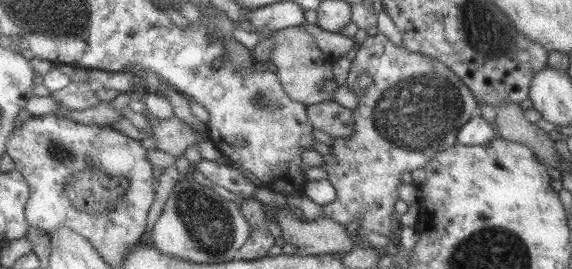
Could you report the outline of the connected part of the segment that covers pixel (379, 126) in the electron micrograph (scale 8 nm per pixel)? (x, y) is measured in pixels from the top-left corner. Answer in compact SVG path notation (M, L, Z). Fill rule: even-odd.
M378 32L366 36L356 49L347 84L357 93L357 108L354 111L356 134L348 138L333 138L333 144L329 145L337 164L324 167L326 178L336 186L338 196L335 202L327 206L321 205L322 216L335 219L343 226L356 220L359 230L367 229L375 234L389 235L393 232L389 230L389 226L393 204L397 202L395 186L401 180L401 172L424 169L438 152L453 146L461 126L478 114L478 102L461 79L441 62L427 55L406 53ZM361 72L369 73L373 79L367 88L361 88L357 84L357 75Z

